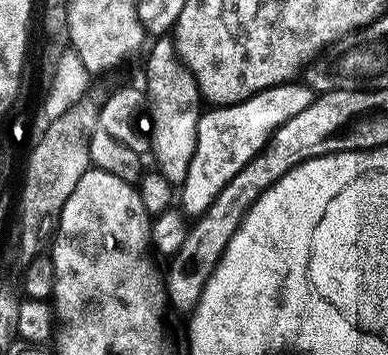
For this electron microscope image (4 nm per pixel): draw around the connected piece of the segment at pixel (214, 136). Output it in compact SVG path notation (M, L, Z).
M292 80L265 88L232 106L204 109L197 124L197 148L193 152L193 161L181 184L180 190L183 191L180 194L178 191L177 194L182 213L198 216L206 212L209 204L217 200L221 188L225 188L225 184L229 184L229 180L233 180L233 176L237 176L237 172L241 172L241 168L245 168L245 164L253 160L253 156L263 151L273 132L277 132L277 128L281 128L285 120L297 116L297 112L309 108L315 96L316 91L306 81Z

